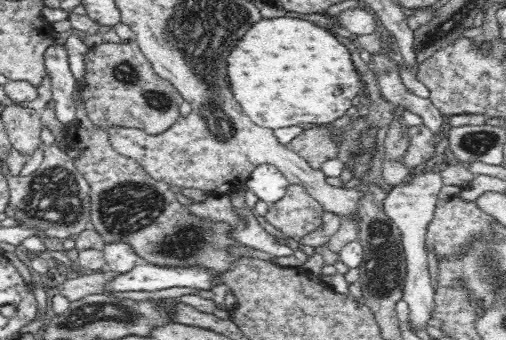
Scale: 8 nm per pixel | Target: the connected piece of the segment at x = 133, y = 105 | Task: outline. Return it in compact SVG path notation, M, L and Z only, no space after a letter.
M134 41L96 45L89 49L83 61L85 110L96 127L139 128L148 135L159 135L181 119L179 107L185 99L167 79L153 71Z

